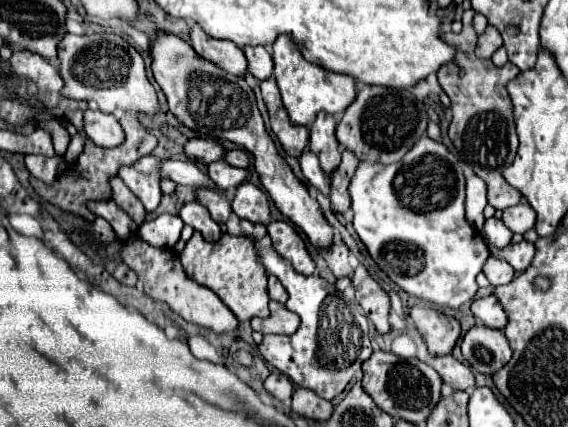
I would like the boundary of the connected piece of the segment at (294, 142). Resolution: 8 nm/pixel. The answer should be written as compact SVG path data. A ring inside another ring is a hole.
M275 77L261 81L259 87L261 87L261 93L263 93L263 101L267 105L267 111L269 111L273 133L281 141L287 155L299 157L309 145L309 129L303 127L303 125L293 125L289 121L287 111L281 103L281 95L279 95L279 87L275 83Z

